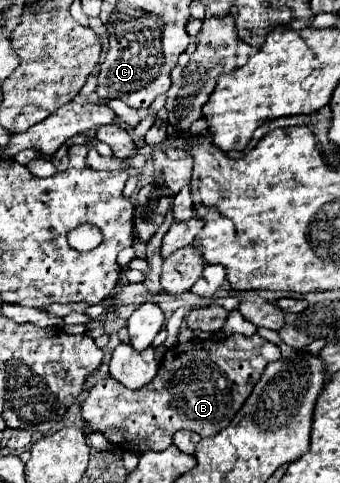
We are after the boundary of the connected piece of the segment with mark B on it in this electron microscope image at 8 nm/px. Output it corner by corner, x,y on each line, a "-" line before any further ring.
230,335
226,341
188,341
184,345
174,345
174,355
170,365
162,363
156,377
138,391
126,389
112,377
100,379
96,387
88,393
86,401
82,403
82,417
90,425
92,431
100,431
110,443
122,447
130,453
144,453
148,449
162,451
172,445
172,437
180,429
194,429
202,437
212,437
220,433
234,415
240,411
248,395
252,393
254,385
262,377
268,363
280,359
280,347
262,339
260,335
244,337
244,335

